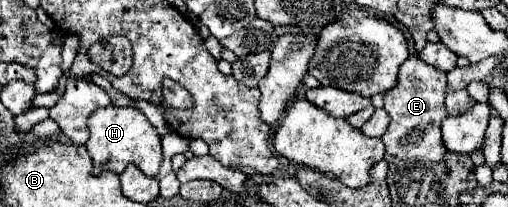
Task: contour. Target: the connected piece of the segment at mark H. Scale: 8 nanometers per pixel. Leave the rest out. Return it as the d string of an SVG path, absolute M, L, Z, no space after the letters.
M103 107L97 109L91 117L89 117L89 141L85 143L95 167L93 173L101 173L101 167L107 165L107 169L115 171L115 173L123 173L125 165L135 163L139 165L139 169L149 175L149 177L157 177L159 167L161 167L161 159L163 159L163 151L161 151L161 135L157 133L157 129L147 121L147 117L137 109L137 107Z

